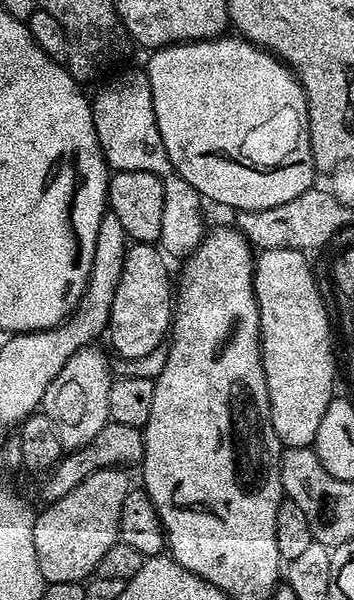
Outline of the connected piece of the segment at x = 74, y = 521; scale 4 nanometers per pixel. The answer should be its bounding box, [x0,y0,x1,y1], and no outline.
[35,469,131,584]

